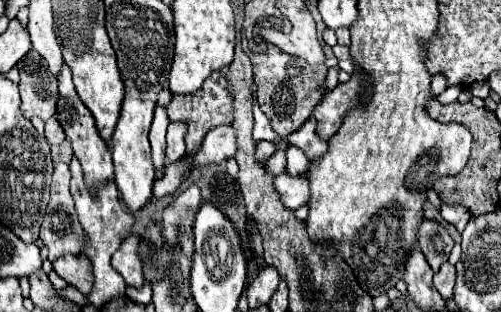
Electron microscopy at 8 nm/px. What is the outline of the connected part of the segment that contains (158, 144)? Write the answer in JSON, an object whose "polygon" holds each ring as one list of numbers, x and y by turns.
{"polygon":[[156,104,154,110,154,120,150,126,150,144,152,144,152,162,156,166,156,176,162,178,164,170,164,150,166,150,166,128,170,120,166,116,166,108]]}

